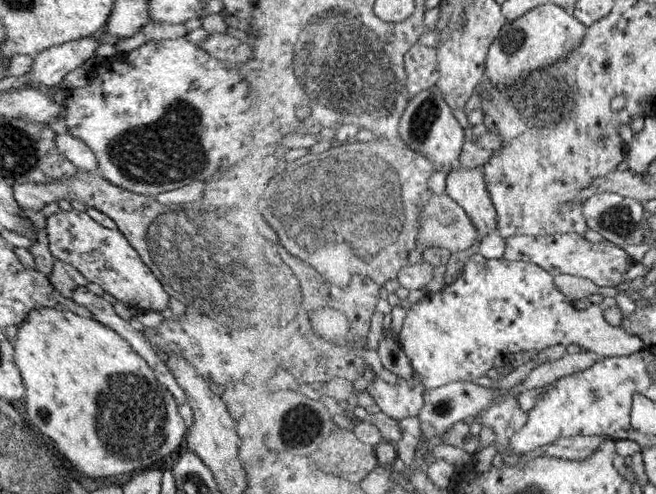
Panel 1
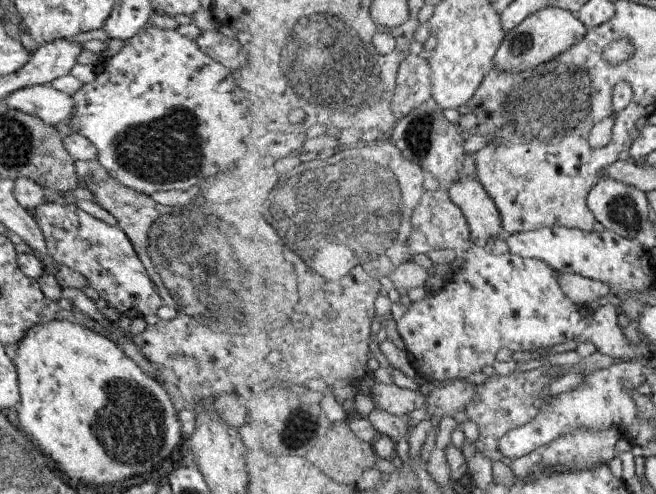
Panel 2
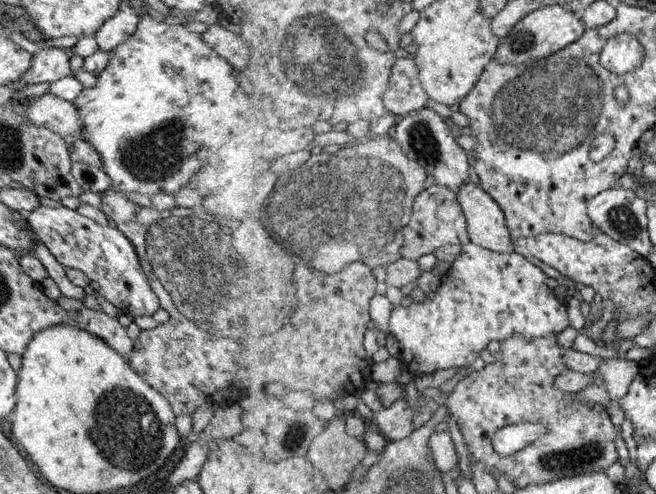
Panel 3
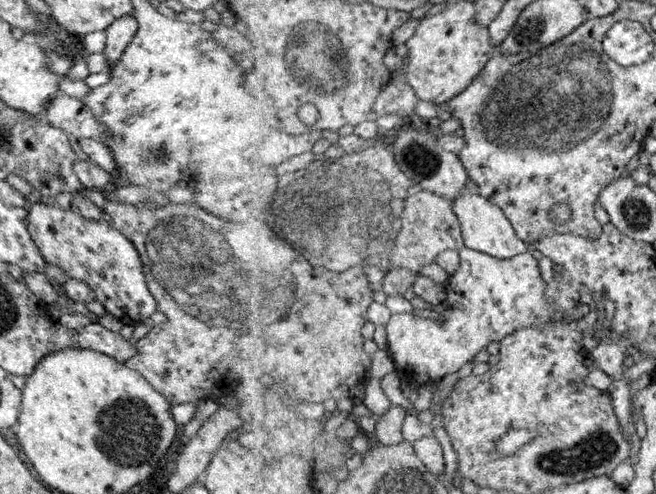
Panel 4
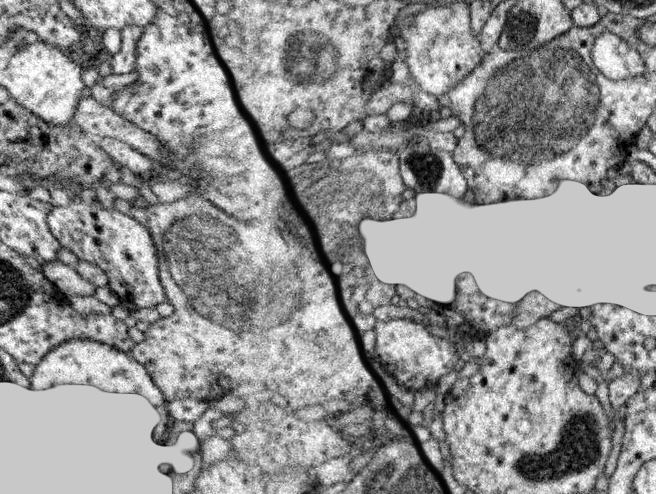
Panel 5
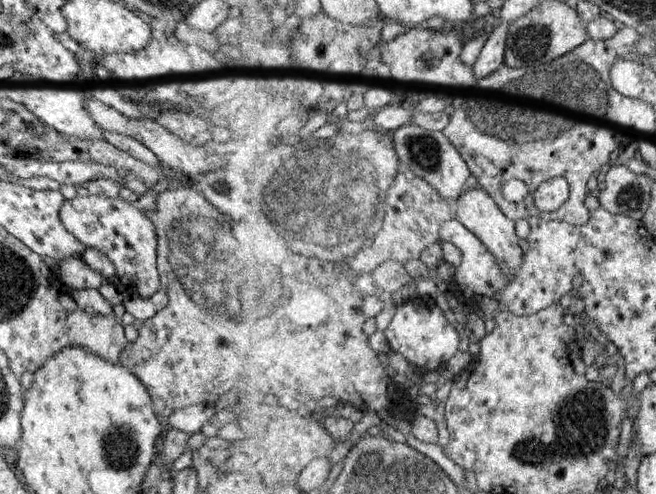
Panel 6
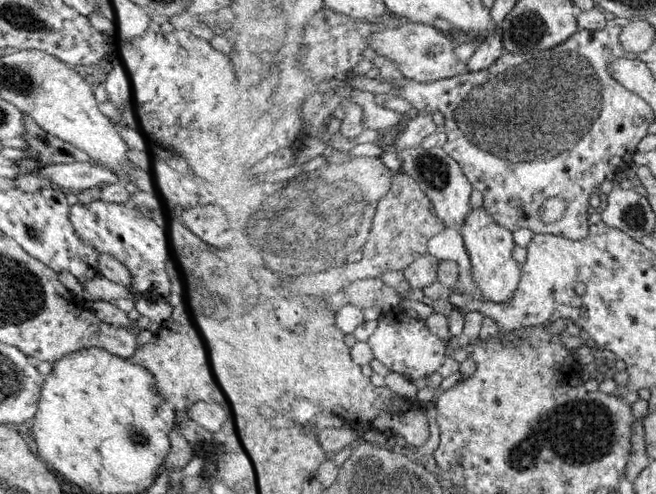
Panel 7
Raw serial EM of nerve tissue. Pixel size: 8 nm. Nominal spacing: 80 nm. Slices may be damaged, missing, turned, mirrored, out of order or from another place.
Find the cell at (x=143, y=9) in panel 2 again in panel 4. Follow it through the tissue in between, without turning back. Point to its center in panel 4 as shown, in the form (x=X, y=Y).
(x=119, y=34)

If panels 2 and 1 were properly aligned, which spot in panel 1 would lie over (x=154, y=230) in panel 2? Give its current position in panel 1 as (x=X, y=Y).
(x=153, y=229)

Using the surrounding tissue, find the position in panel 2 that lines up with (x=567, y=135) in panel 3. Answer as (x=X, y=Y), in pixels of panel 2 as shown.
(x=565, y=129)

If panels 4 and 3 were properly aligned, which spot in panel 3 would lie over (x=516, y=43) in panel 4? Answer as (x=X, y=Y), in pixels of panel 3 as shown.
(x=513, y=45)

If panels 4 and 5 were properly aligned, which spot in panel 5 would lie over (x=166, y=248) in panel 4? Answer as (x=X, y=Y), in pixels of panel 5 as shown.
(x=177, y=241)

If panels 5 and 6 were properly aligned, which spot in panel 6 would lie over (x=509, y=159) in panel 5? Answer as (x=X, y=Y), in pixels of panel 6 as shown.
(x=512, y=136)

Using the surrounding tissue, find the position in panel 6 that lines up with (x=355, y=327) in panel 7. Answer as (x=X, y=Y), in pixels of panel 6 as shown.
(x=373, y=314)

